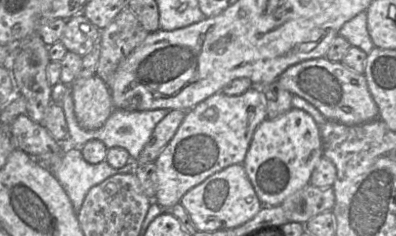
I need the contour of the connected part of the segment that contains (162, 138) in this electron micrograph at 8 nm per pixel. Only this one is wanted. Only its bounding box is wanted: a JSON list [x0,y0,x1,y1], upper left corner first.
[135,110,186,164]

